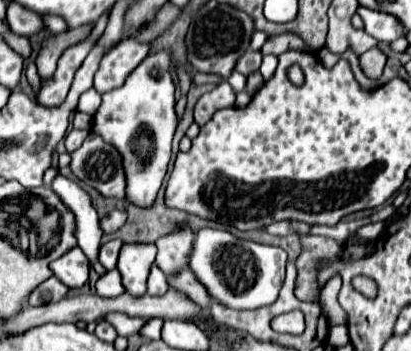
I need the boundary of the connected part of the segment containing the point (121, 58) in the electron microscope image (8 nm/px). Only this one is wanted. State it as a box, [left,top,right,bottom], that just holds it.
[94,40,150,94]

